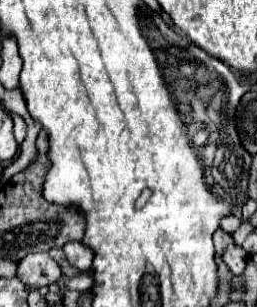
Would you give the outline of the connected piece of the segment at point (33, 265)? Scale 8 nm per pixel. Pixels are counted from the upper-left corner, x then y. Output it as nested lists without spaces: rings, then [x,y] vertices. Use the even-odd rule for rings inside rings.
[[[47,252],[27,254],[27,258],[19,262],[17,276],[25,286],[47,288],[61,278],[61,268]]]

